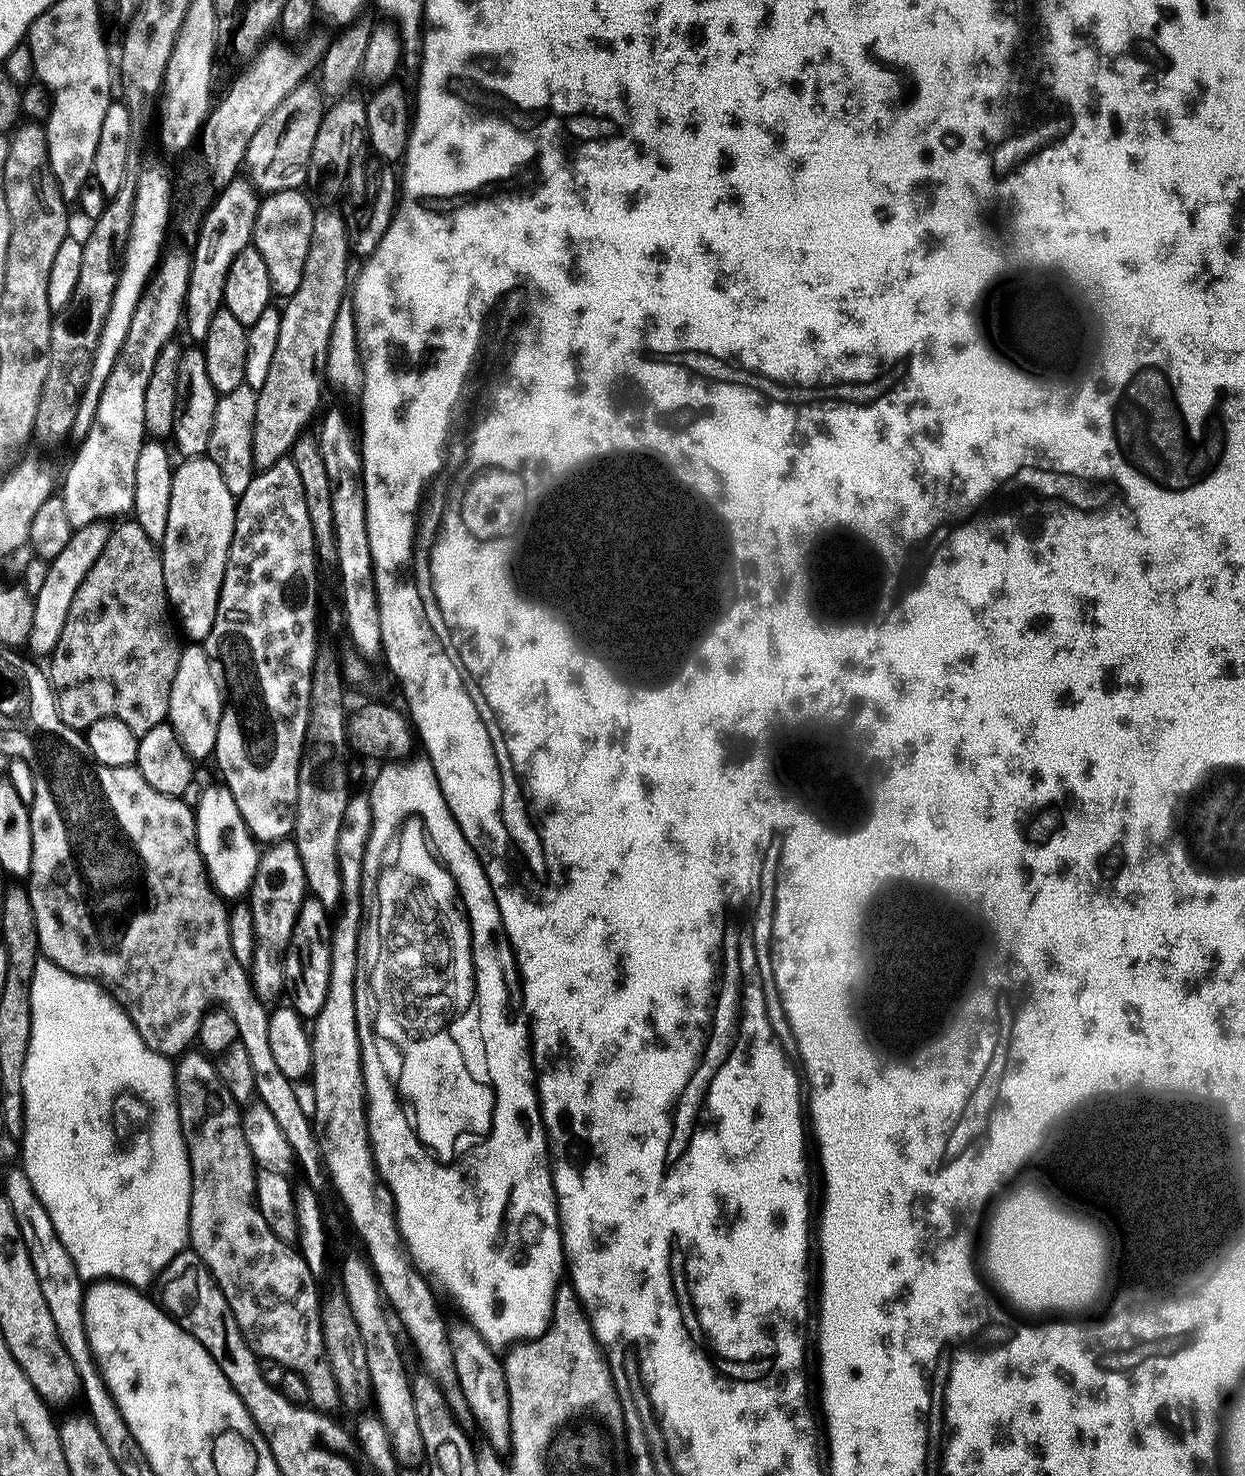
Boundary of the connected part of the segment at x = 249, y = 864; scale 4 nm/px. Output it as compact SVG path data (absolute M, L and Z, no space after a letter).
M220 782L210 786L208 784L203 789L200 800L194 805L194 815L196 818L196 844L200 847L212 887L224 898L229 898L228 896L243 897L252 887L252 879L260 861L261 849L252 833L248 831L246 822L238 810L230 790Z

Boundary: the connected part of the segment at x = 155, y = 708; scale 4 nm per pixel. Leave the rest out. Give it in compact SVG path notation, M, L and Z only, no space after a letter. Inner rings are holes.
M124 518L118 524L112 528L106 546L102 546L98 562L86 570L82 586L74 590L74 602L70 602L66 626L62 626L62 634L47 661L46 675L52 682L58 714L66 726L87 730L94 722L113 716L126 722L130 730L143 734L168 719L170 690L174 674L178 674L182 644L176 641L161 553L152 549L154 542L146 538L136 519Z

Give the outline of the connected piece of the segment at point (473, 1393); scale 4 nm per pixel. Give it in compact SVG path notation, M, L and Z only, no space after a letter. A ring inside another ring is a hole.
M463 1326L453 1327L448 1334L448 1341L454 1354L456 1373L462 1394L466 1398L466 1406L472 1411L475 1427L484 1431L490 1447L499 1454L504 1454L512 1447L512 1426L510 1416L510 1398L504 1377L504 1366L491 1344L485 1342L475 1328Z

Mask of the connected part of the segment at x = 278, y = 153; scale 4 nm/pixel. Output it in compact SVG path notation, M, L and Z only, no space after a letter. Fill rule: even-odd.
M305 80L296 85L252 136L244 161L249 179L264 194L278 190L300 188L305 185L305 174L313 149L315 135L326 111L326 98L319 85Z

